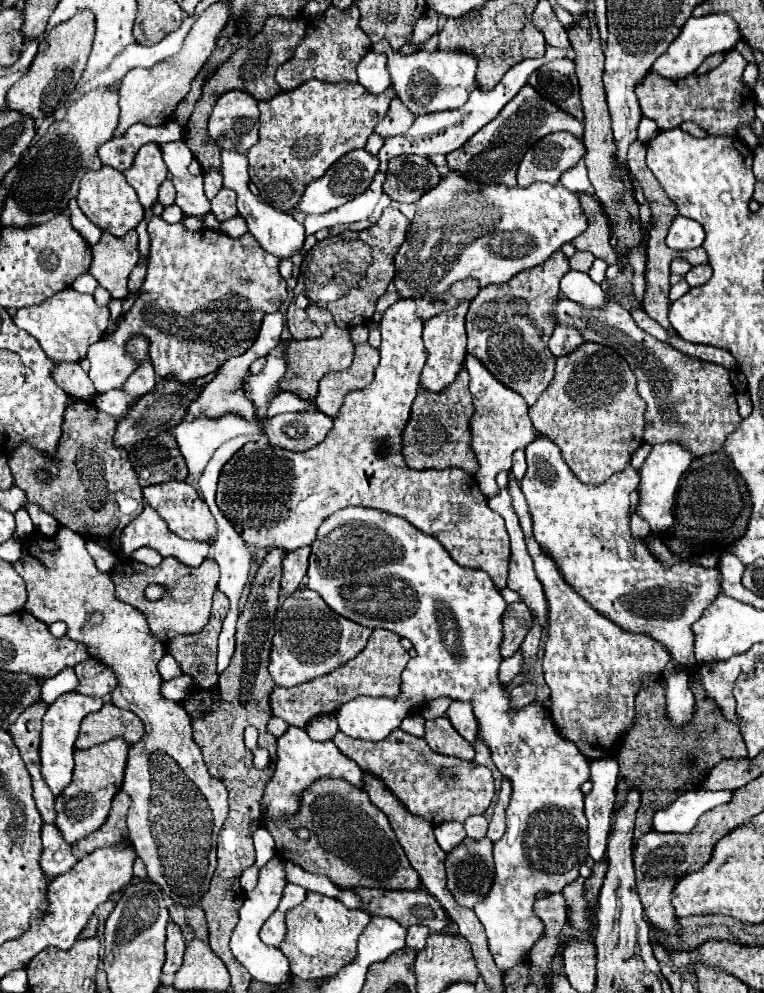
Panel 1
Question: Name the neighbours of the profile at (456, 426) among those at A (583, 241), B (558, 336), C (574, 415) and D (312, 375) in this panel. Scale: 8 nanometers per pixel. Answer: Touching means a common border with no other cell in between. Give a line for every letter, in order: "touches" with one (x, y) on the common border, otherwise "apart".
A: apart
B: apart
C: apart
D: apart

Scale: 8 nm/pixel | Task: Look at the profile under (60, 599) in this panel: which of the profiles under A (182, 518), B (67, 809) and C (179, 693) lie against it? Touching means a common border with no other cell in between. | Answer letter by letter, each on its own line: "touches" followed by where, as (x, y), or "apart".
A: apart
B: touches (124, 768)
C: touches (167, 698)

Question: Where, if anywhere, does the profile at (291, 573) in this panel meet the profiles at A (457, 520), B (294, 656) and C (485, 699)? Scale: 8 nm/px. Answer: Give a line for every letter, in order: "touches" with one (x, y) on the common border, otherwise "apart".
A: touches (298, 548)
B: touches (293, 592)
C: touches (308, 564)

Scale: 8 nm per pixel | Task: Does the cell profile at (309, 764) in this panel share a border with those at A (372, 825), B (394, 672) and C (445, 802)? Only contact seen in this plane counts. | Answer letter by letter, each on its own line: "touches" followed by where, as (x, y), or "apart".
A: touches (308, 786)
B: touches (288, 728)
C: touches (346, 756)

